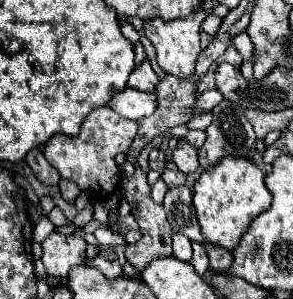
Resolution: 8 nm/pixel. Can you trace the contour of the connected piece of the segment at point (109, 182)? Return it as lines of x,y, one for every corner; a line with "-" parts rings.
98,107
88,113
82,123
82,131
78,137
54,135
44,145
44,155
50,165
60,173
62,179
74,181
80,191
90,191
94,197
110,197
120,183
120,167
116,163
118,153
126,153
138,133
138,123
132,119
124,119
114,113
110,107

